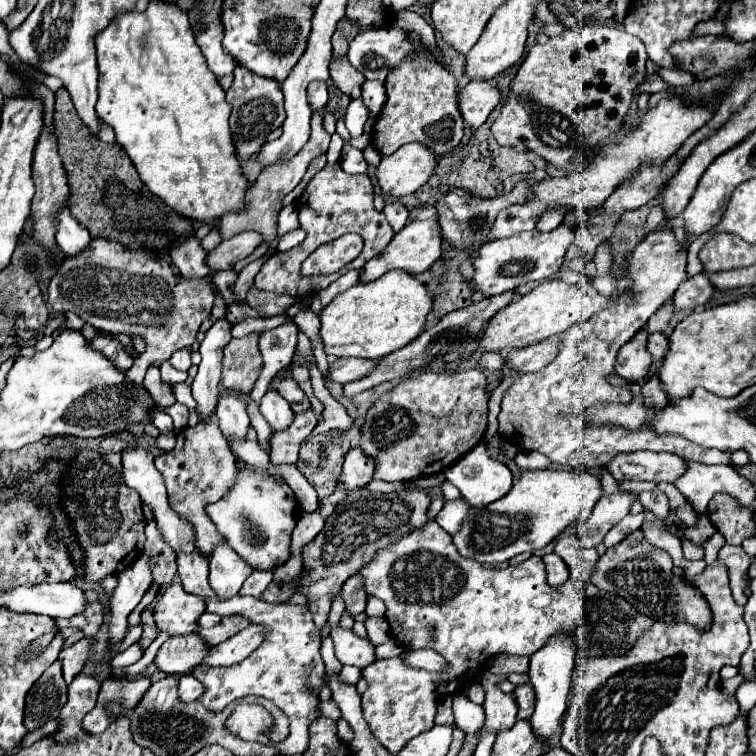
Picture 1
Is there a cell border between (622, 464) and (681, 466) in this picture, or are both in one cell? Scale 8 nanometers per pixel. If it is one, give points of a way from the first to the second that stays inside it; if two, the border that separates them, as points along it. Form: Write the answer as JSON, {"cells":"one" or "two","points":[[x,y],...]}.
{"cells":"one","points":[[631,457]]}

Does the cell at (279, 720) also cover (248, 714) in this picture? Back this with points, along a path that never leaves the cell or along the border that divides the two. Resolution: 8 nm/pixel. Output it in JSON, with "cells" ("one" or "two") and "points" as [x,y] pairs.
{"cells":"two","points":[[241,703],[259,704],[260,706],[263,706],[269,712],[269,715],[272,719],[272,726],[270,726],[269,731]]}

